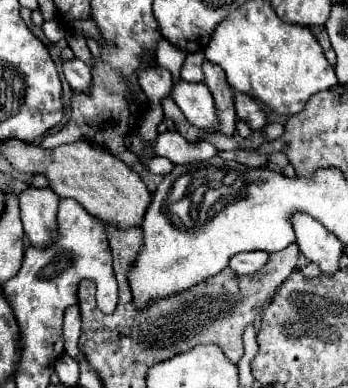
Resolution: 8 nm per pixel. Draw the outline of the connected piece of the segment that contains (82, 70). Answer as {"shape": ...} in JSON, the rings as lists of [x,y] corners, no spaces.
{"shape":[[[71,59],[71,61],[63,61],[63,73],[65,73],[65,79],[69,81],[71,89],[75,93],[89,93],[91,91],[91,67],[85,65],[83,61],[79,59]]]}

